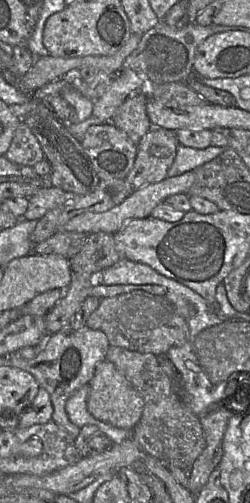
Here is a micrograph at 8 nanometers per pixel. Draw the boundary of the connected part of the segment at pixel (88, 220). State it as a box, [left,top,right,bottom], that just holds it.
[61,171,195,234]

